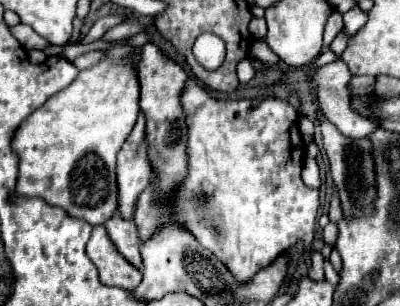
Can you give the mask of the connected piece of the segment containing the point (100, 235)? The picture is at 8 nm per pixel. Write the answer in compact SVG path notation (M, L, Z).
M104 226L94 228L86 246L86 254L98 268L102 284L118 286L124 290L134 290L140 284L142 272L128 264L120 252L116 252L116 246L110 242Z

